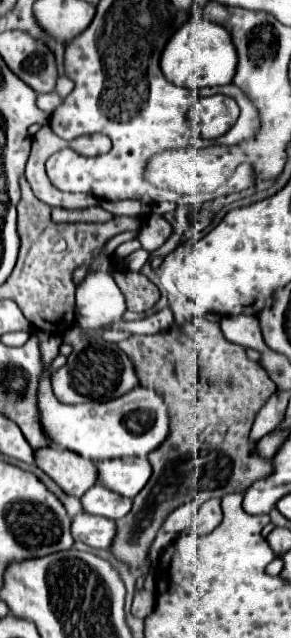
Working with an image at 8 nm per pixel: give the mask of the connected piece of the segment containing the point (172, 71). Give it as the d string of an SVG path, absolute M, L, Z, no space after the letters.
M204 19L186 21L166 43L160 61L164 77L172 85L186 89L228 85L236 73L236 49L232 45L232 39L228 37L228 31L222 25Z

